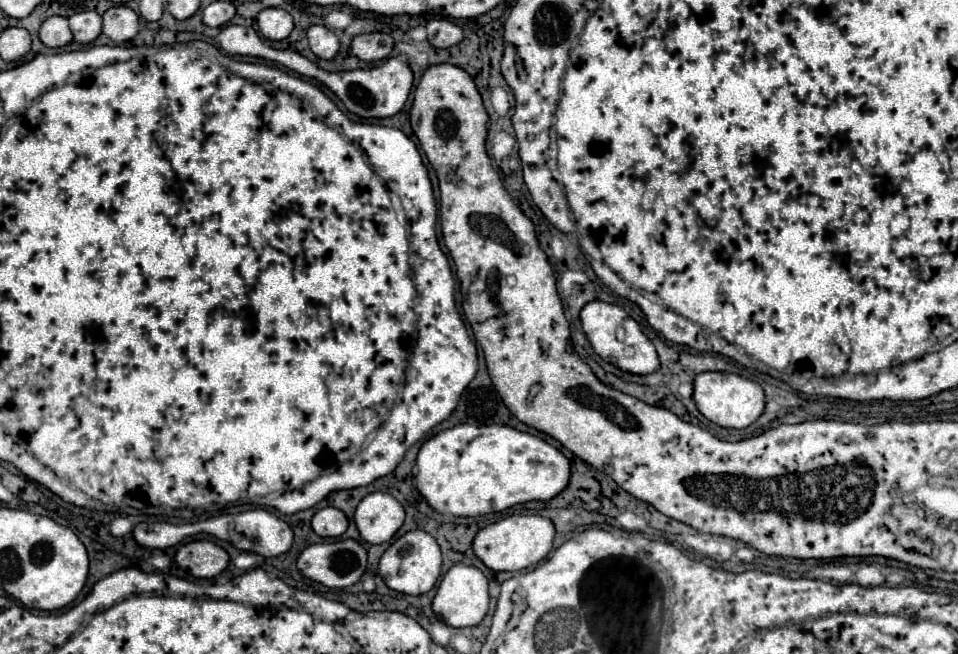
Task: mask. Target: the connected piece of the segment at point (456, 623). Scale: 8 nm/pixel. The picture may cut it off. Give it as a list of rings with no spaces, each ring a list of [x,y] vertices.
[[[452,565],[436,589],[432,611],[450,627],[472,627],[484,619],[484,615],[488,613],[488,605],[490,605],[490,597],[488,597],[486,575],[476,567]]]

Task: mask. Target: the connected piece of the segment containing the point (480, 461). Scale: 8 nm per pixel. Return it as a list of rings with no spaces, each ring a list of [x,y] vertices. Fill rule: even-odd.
[[[456,425],[428,439],[416,457],[416,487],[438,513],[476,517],[528,501],[550,501],[570,483],[570,461],[536,435],[508,425]]]

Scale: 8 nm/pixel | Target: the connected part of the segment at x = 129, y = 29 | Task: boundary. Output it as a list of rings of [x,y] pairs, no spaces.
[[[126,5],[110,7],[102,15],[102,21],[104,21],[104,33],[114,43],[130,41],[138,33],[138,15]]]

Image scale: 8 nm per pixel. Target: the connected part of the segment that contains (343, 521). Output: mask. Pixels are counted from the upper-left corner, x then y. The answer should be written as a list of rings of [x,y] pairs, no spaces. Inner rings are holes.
[[[324,507],[314,513],[312,529],[320,537],[340,537],[348,527],[346,515],[336,507]]]

